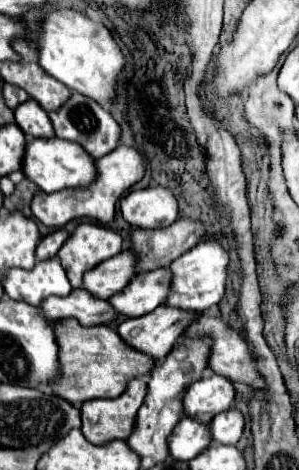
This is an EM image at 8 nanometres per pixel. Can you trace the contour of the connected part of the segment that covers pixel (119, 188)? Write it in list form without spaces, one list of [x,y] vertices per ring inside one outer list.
[[[118,145],[112,153],[108,153],[106,157],[96,161],[98,167],[98,179],[92,185],[86,187],[76,187],[76,189],[66,189],[62,193],[36,193],[32,199],[32,213],[38,221],[42,221],[46,227],[62,227],[68,221],[74,219],[94,219],[102,225],[108,225],[114,221],[116,215],[116,201],[134,185],[138,183],[144,173],[146,173],[146,165],[144,165],[144,157],[132,149],[132,147],[124,147]]]

